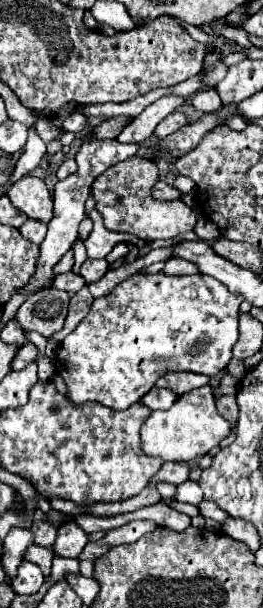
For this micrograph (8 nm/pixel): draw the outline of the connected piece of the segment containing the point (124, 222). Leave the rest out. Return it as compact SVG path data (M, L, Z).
M131 156L117 166L111 166L107 172L95 178L93 198L97 202L97 210L105 220L105 228L115 232L127 232L143 242L153 240L173 240L179 234L191 232L199 220L199 212L189 208L183 200L161 202L151 198L151 188L157 182L157 166L153 160Z

